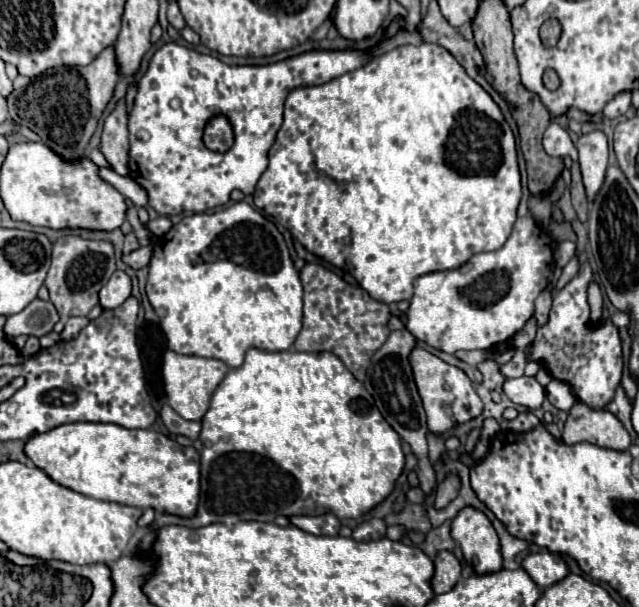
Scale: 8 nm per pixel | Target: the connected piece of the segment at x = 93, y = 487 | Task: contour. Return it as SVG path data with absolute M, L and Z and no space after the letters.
M69 423L29 439L25 445L25 453L53 481L81 495L101 501L131 505L139 509L151 507L163 515L195 517L199 491L201 491L199 453L195 451L195 447L181 447L175 439L157 433L153 429L125 429L111 423Z

